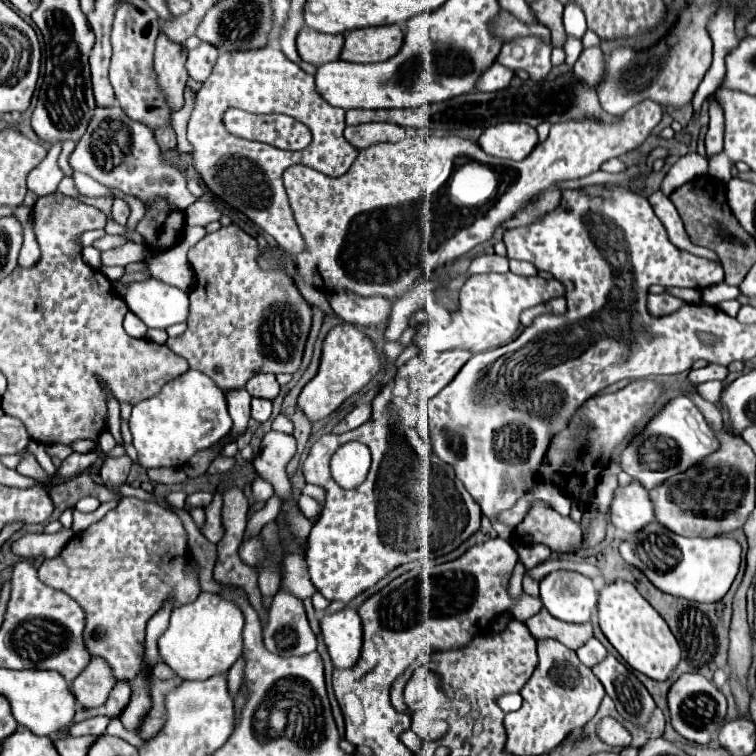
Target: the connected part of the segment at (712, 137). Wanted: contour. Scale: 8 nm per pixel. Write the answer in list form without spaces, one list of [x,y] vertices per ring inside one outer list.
[[[715,94],[709,96],[709,130],[705,136],[705,152],[707,158],[719,154],[719,150],[723,150],[723,110],[719,106],[719,102],[715,102]]]

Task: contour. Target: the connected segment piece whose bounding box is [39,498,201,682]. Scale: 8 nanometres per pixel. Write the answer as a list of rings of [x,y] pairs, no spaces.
[[[121,498],[119,506],[103,520],[75,534],[59,556],[43,560],[39,578],[69,594],[83,608],[85,646],[91,656],[105,658],[115,682],[131,682],[139,676],[145,626],[151,614],[157,614],[165,600],[173,600],[173,608],[179,608],[201,592],[179,516],[161,504],[139,498]]]

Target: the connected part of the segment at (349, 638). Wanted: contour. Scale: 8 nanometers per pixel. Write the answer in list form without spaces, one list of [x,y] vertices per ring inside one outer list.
[[[343,608],[321,618],[321,634],[335,668],[351,668],[361,656],[361,618],[357,610]]]

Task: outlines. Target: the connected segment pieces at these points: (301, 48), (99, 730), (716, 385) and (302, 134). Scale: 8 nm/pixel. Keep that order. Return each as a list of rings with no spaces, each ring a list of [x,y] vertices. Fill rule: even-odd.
[[[301,28],[297,34],[297,52],[301,60],[311,62],[315,66],[337,60],[341,48],[343,48],[343,36],[321,34],[311,28]]]
[[[115,714],[115,716],[97,716],[97,718],[89,718],[89,720],[83,720],[75,726],[71,726],[71,736],[99,736],[105,732],[107,724],[113,720],[113,718],[121,718],[121,714]]]
[[[713,380],[713,382],[705,382],[705,384],[699,384],[699,386],[695,386],[695,390],[697,390],[697,394],[703,398],[703,400],[707,400],[707,402],[711,402],[711,404],[719,404],[719,394],[721,394],[721,390],[723,390],[723,384],[719,382],[719,380]]]
[[[227,110],[225,126],[235,136],[259,140],[283,150],[303,150],[311,142],[309,128],[285,114],[249,114],[243,110]]]

